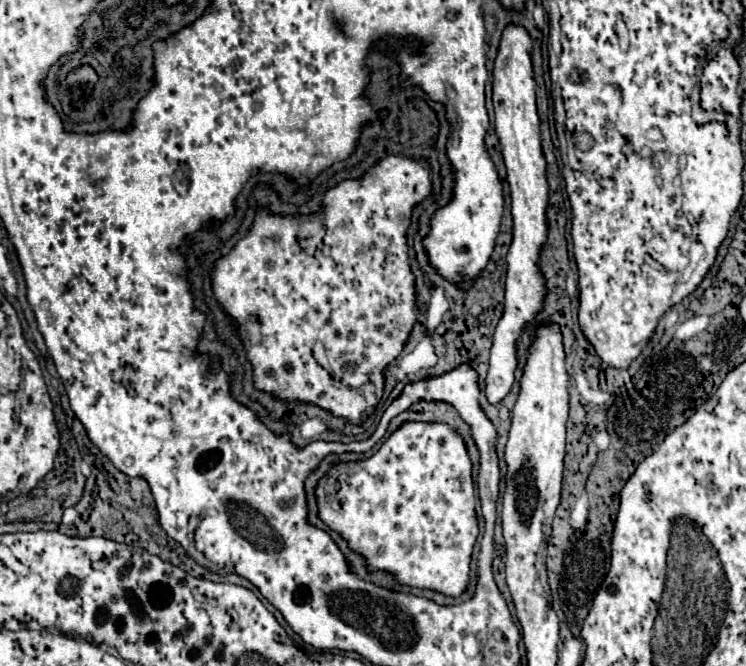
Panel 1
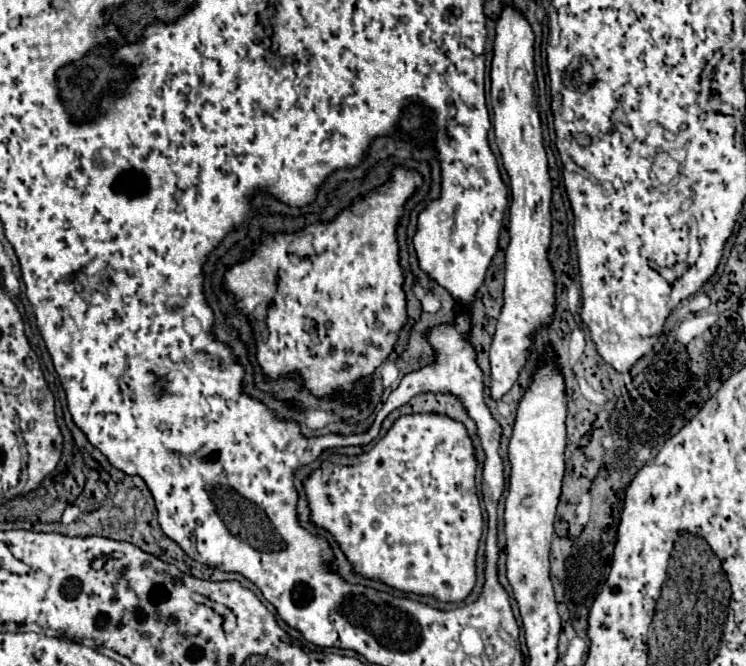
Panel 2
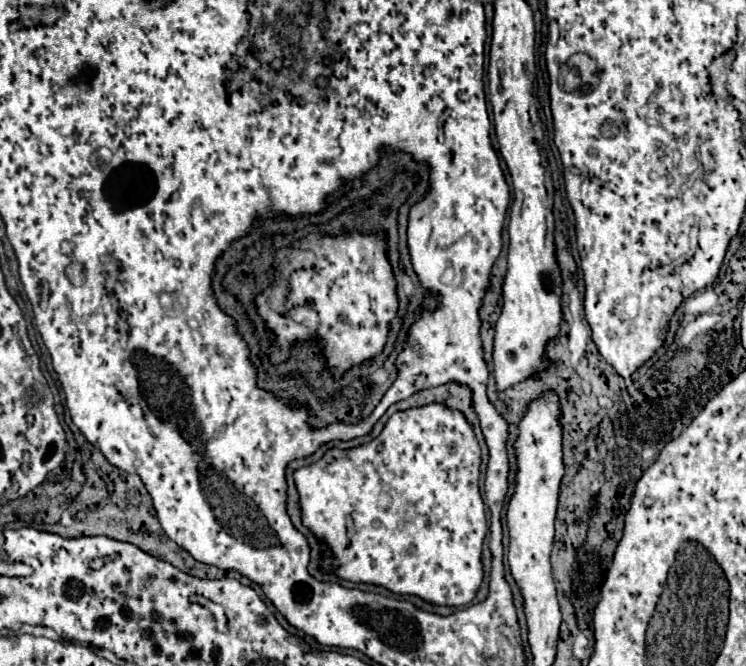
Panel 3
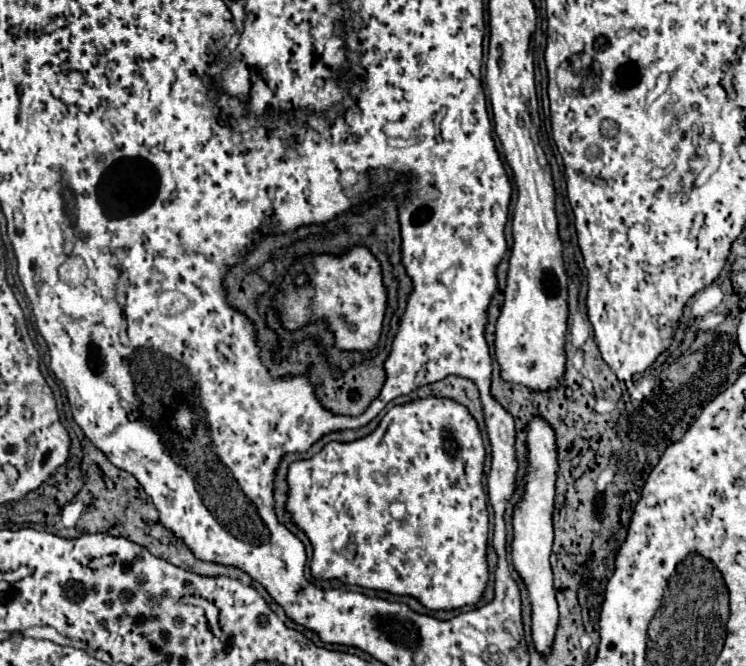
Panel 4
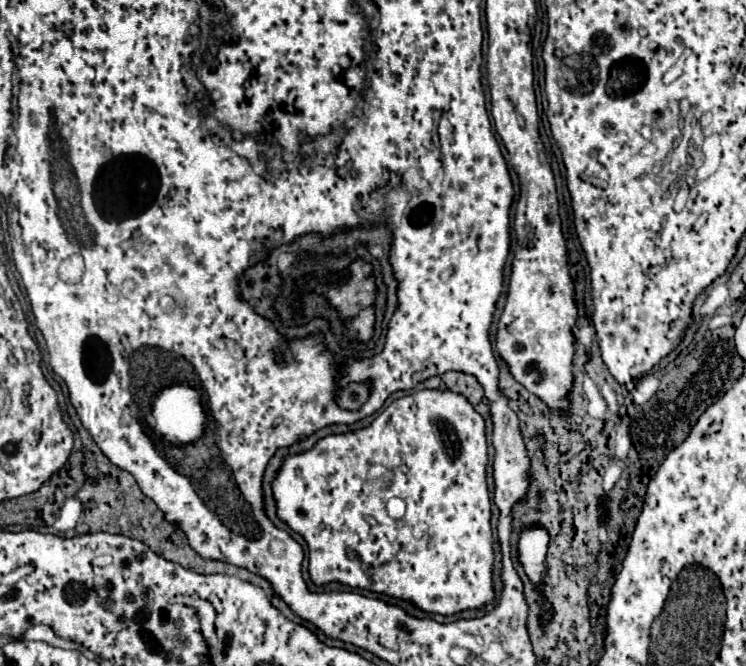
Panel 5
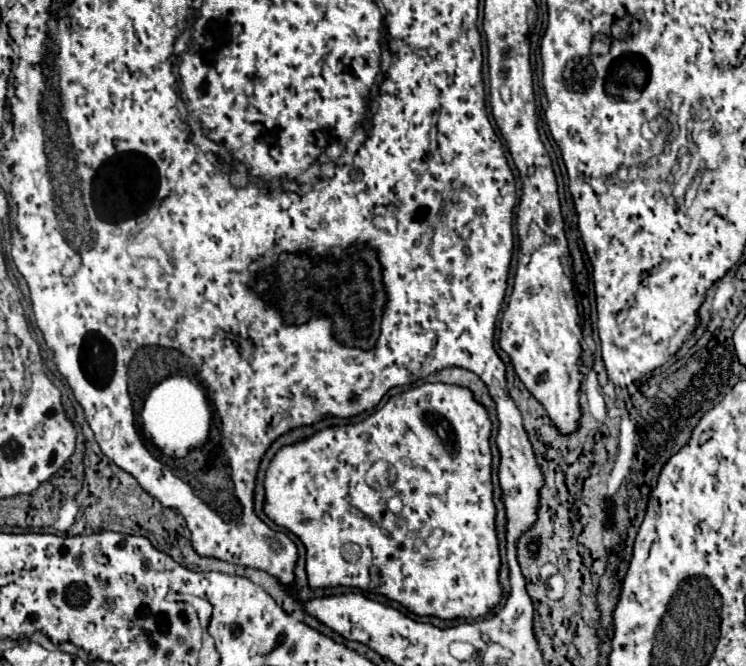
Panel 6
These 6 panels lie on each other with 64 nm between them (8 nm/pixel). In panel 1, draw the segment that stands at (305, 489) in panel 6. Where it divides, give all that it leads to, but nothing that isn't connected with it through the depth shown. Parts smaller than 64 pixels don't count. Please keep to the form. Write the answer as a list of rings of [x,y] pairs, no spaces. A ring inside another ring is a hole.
[[[404,422],[396,432],[390,434],[390,438],[378,448],[376,454],[370,458],[358,460],[358,462],[336,462],[332,470],[318,480],[316,486],[316,504],[318,504],[318,518],[330,526],[334,532],[338,532],[346,542],[348,548],[358,552],[366,560],[368,572],[388,572],[396,578],[398,584],[406,584],[420,590],[436,590],[444,596],[460,596],[468,584],[470,584],[470,560],[472,550],[478,538],[478,518],[476,518],[476,500],[474,500],[474,482],[472,482],[472,462],[468,458],[466,444],[458,430],[444,422]]]

